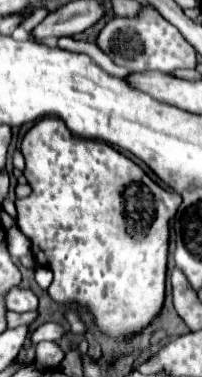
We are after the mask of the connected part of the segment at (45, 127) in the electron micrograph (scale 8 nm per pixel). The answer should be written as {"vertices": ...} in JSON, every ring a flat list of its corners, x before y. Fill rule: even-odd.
{"vertices":[[61,118,39,120,23,138,25,178,33,192,17,206,17,226,31,240,35,260,53,270,55,278,49,296,57,302,89,306,99,328,111,338,123,340,147,326,161,310,165,296,165,268,169,246,169,220,175,216,181,198,159,188,135,162,105,142,85,140,73,134]]}

